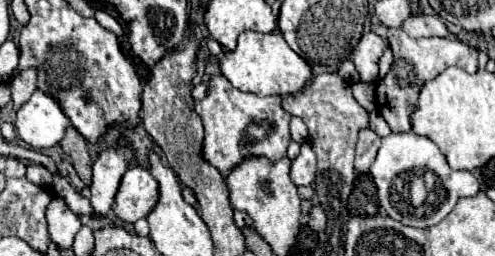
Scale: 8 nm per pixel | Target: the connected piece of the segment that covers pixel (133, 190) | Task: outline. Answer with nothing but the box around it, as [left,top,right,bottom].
[113,166,157,222]

